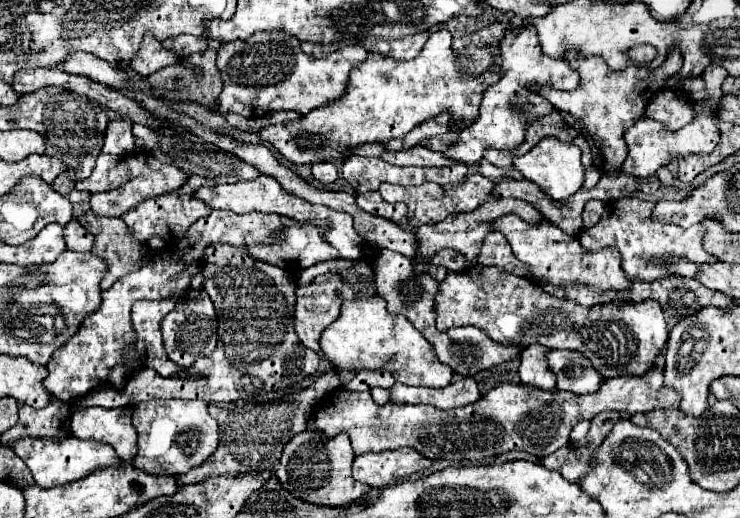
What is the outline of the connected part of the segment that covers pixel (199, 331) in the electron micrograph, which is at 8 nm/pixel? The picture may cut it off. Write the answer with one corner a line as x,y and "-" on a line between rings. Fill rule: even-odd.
199,289
195,291
195,297
187,297
179,301
177,307
161,321
161,333
163,333
165,353
179,367
189,367
199,357
209,355
217,343
217,315
207,291
-
195,323
197,323
197,329
195,329

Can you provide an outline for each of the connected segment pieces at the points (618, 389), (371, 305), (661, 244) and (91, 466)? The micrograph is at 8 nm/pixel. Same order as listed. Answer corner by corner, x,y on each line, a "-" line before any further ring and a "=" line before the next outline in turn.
653,369
641,379
629,375
607,379
599,391
587,395
573,395
569,391
541,391
521,383
501,383
469,407
441,411
429,405
375,405
369,391
347,393
333,391
321,399
309,419
307,429
321,429
327,437
341,431
349,433
353,451
357,455
367,451
393,451
413,447
429,459
449,461
479,461
497,457
507,451
527,451
535,457
549,455
569,443
571,429
583,421
593,419
601,411
627,411
629,415
663,409
677,403
677,393
663,387
663,371
=
379,295
343,301
339,319
321,333
319,345
321,353
335,369
383,369
389,371
397,383
421,387
447,387
453,381
453,369
437,361
437,355
429,341
411,327
409,319
389,313
385,299
=
623,197
605,205
605,211
597,225
583,229
579,233
581,247
589,251
597,251
602,247
615,247
623,257
623,271
631,281
657,281
671,277
669,265
665,263
667,255
685,257
693,263
717,263
717,257
703,249
705,227
701,223
683,229
679,225
661,225
651,219
655,203
643,201
637,197
=
67,437
65,441
19,441
13,445
13,451
25,461
41,489
65,485
99,469
117,467
121,463
111,447
103,447
103,443
99,441
83,441
77,437

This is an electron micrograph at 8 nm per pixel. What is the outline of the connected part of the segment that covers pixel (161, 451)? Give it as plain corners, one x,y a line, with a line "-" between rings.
153,399
133,407
137,429
137,455
133,467
151,475
181,475
205,463
217,449
217,421
209,415
205,401

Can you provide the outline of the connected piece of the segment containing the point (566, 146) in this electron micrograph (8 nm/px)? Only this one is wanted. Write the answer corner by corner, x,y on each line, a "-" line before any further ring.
555,137
541,139
529,153
525,153
523,157
515,157
513,163
515,169
519,169
525,175
525,179
537,183
541,191
545,191
553,199
569,199
583,185
583,165
579,147
573,143
563,143

